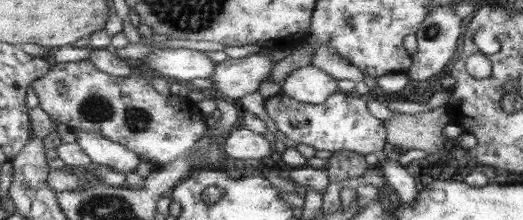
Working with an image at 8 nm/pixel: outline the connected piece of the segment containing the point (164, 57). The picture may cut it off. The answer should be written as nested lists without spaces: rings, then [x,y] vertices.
[[[156,48],[138,63],[145,61],[160,76],[171,77],[173,81],[182,81],[188,84],[191,79],[211,79],[211,75],[217,68],[218,64],[212,63],[212,59],[209,59],[204,52],[206,51],[186,48]]]

